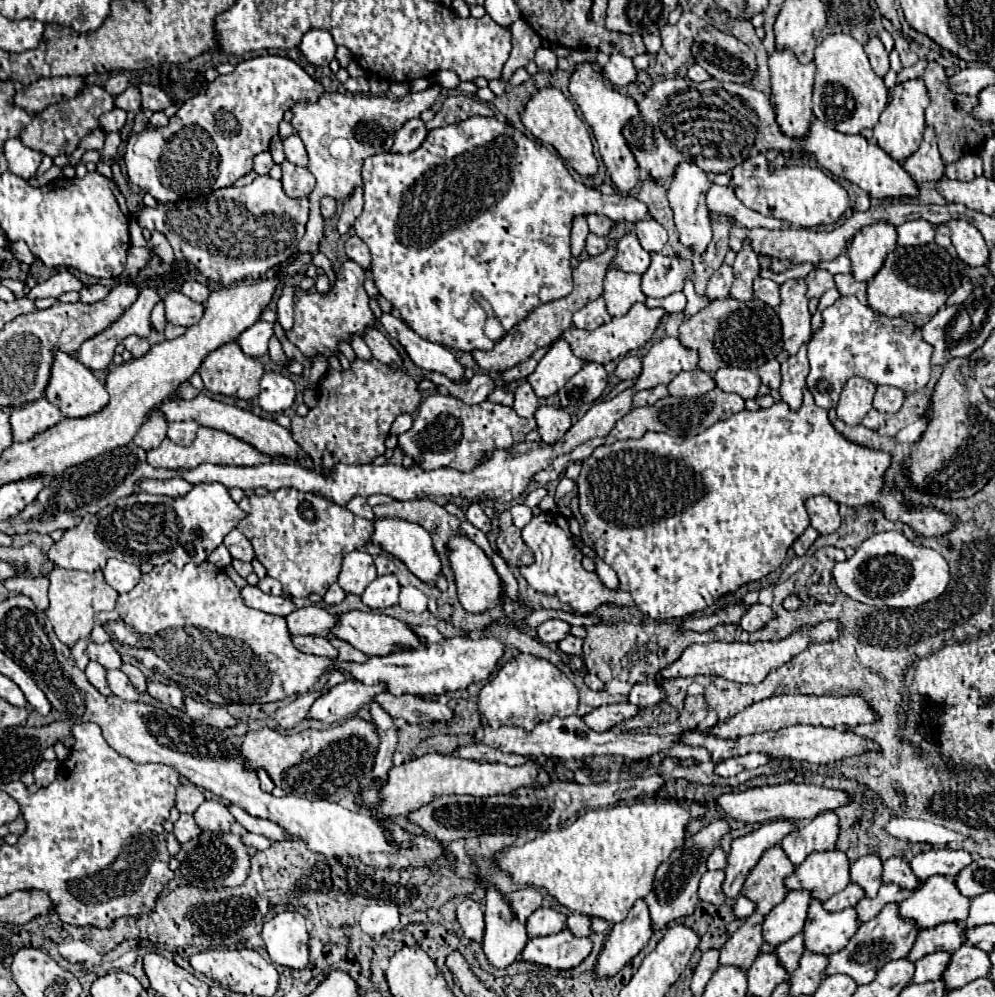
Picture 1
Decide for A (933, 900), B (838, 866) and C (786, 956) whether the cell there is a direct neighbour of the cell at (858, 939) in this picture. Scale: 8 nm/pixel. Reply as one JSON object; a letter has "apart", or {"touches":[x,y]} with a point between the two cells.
{"A":{"touches":[908,918]},"B":"apart","C":"apart"}

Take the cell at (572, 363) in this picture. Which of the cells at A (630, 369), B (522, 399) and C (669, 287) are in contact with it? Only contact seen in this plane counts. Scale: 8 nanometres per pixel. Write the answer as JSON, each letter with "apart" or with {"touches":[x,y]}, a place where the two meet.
{"A":"apart","B":{"touches":[532,389]},"C":"apart"}

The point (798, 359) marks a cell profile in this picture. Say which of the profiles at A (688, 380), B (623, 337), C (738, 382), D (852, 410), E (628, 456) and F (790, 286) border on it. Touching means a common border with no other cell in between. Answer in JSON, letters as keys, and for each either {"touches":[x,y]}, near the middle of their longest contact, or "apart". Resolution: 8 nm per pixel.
{"A":"apart","B":"apart","C":"apart","D":"apart","E":{"touches":[800,405]},"F":{"touches":[797,350]}}

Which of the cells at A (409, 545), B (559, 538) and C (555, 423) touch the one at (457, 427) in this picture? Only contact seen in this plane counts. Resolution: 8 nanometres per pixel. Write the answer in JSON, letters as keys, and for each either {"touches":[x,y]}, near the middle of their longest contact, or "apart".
{"A":"apart","B":"apart","C":{"touches":[536,423]}}

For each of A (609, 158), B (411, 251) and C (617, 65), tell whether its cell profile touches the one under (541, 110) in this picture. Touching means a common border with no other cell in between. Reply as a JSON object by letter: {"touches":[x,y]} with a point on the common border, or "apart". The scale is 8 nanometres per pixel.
{"A":{"touches":[585,121]},"B":{"touches":[553,150]},"C":"apart"}

